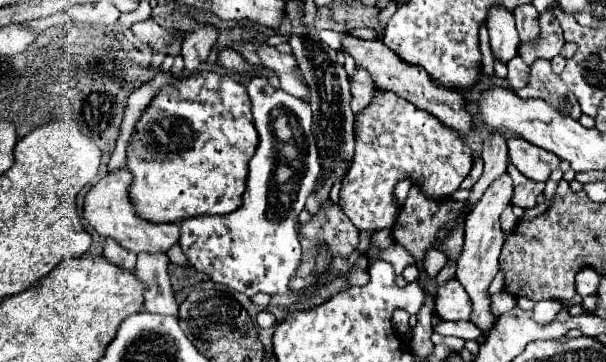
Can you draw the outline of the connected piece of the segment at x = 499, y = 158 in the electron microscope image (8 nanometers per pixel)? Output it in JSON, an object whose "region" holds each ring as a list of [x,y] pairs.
{"region":[[[493,133],[491,137],[485,139],[481,159],[485,161],[485,171],[481,179],[473,185],[473,191],[467,199],[469,207],[473,207],[473,203],[483,195],[483,191],[489,187],[491,181],[495,181],[499,175],[507,171],[507,145],[505,145],[503,133]]]}

